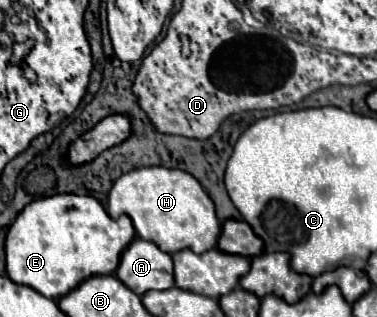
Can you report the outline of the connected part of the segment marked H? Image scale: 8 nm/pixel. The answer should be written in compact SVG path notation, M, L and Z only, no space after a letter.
M151 166L151 168L137 168L133 172L127 172L113 184L109 192L107 212L111 218L119 218L121 214L127 214L133 220L133 226L140 238L157 242L157 246L169 254L179 252L181 248L191 248L193 252L205 252L217 244L217 238L221 232L221 224L215 216L215 206L207 196L207 192L201 188L201 184L193 176L175 168L169 170L163 166Z

